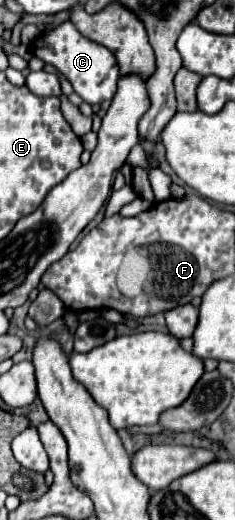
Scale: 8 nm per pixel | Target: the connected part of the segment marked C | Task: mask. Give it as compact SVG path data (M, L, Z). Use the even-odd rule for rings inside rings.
M63 22L53 30L41 32L29 46L29 50L41 58L43 62L55 66L75 88L75 92L89 104L101 104L105 100L111 100L117 90L117 78L119 78L119 66L117 60L105 46L97 42L89 42L75 26L73 22Z

